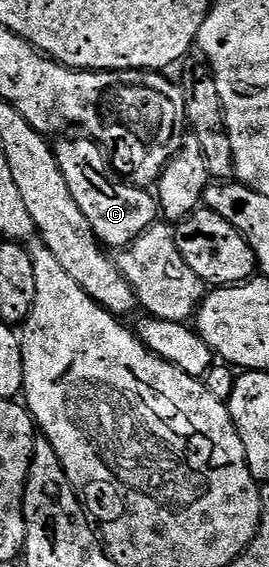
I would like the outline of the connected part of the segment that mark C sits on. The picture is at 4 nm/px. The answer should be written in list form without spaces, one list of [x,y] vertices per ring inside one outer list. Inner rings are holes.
[[[90,137],[81,138],[66,139],[57,144],[60,173],[64,173],[72,201],[76,201],[76,205],[80,205],[80,213],[88,217],[88,225],[94,230],[99,243],[107,248],[125,249],[154,226],[160,215],[157,198],[149,190],[132,187],[119,179],[101,142]]]

